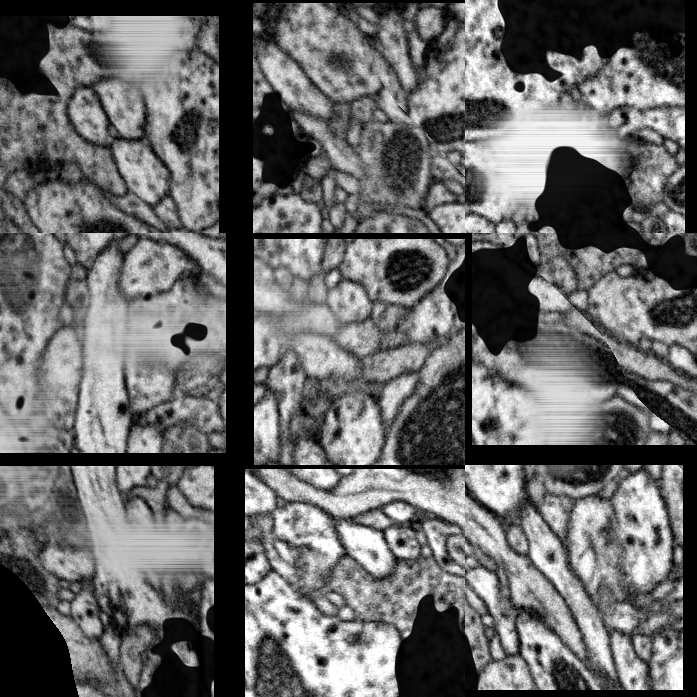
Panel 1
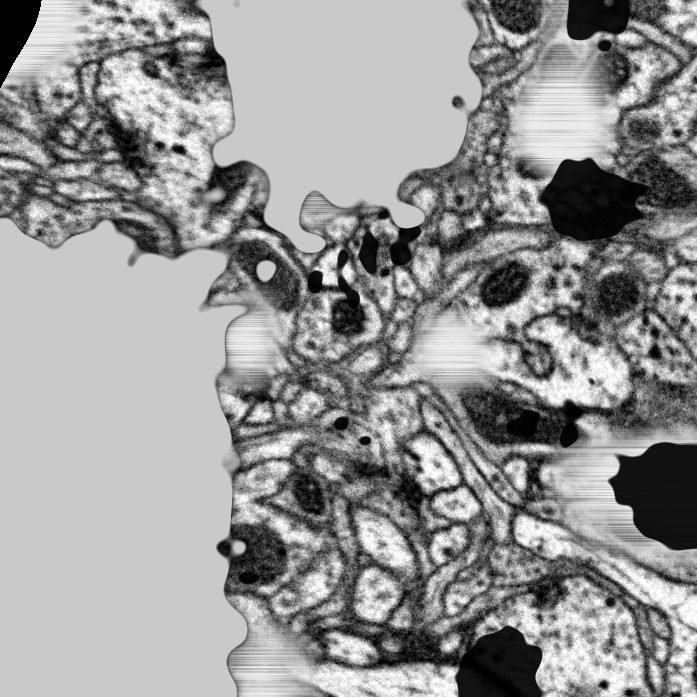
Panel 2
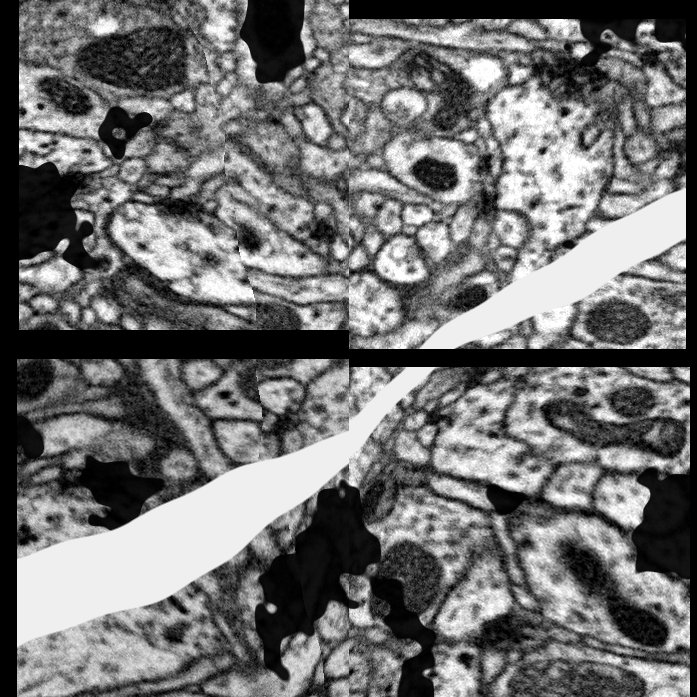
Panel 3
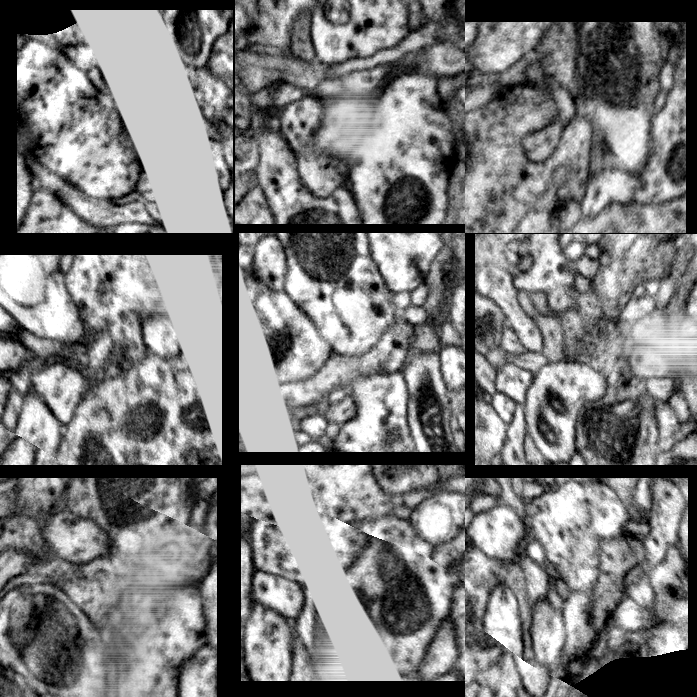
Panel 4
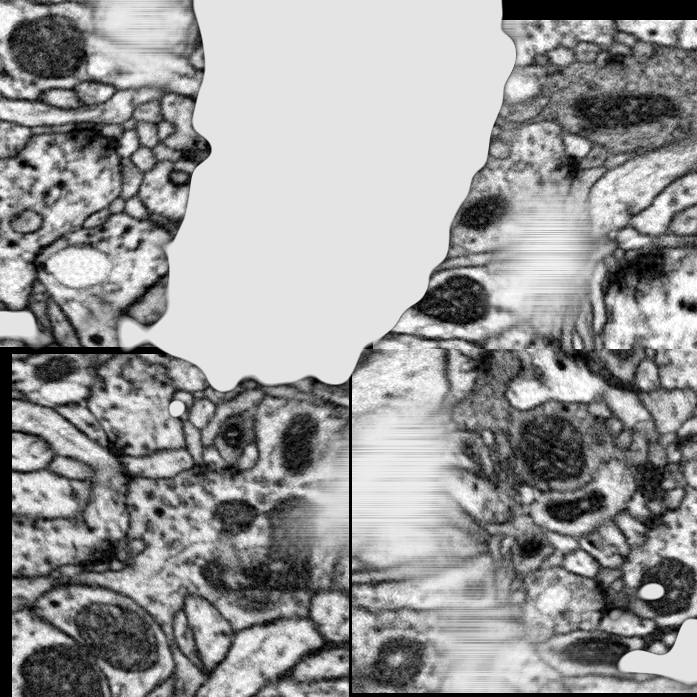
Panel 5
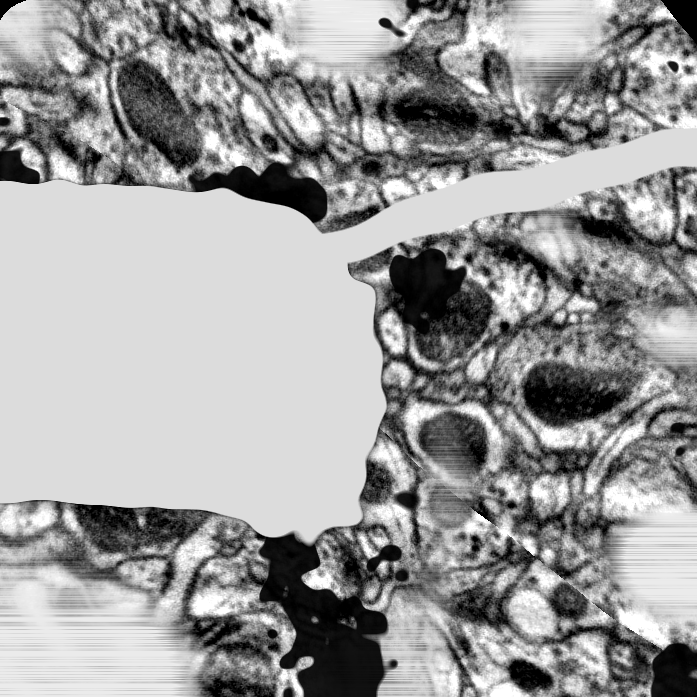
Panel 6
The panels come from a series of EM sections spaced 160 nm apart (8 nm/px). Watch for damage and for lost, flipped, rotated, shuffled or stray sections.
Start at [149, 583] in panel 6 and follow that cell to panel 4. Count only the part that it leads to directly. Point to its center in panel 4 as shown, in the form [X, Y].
[58, 387]

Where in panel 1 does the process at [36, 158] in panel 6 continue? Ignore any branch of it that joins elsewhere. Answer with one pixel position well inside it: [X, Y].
[142, 171]

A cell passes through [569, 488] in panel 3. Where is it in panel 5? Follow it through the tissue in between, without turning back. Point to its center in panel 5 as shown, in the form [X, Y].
[78, 416]

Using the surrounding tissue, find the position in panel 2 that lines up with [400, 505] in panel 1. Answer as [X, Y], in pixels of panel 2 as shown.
[511, 475]

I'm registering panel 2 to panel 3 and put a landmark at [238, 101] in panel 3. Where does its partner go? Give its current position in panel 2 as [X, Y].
[537, 222]

